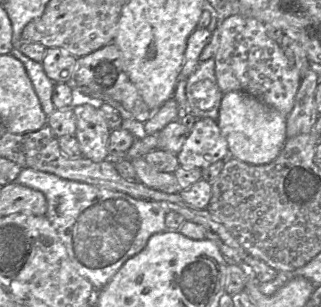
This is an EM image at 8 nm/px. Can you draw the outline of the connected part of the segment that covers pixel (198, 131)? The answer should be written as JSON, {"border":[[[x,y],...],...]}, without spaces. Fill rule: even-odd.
{"border":[[[208,117],[197,119],[176,156],[179,165],[186,169],[203,169],[219,160],[225,161],[229,149],[217,121]]]}

